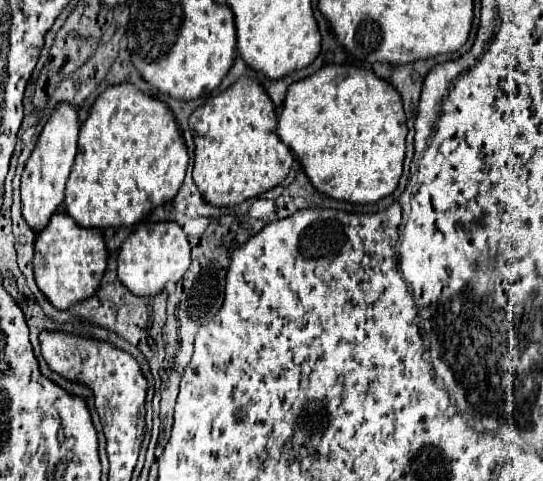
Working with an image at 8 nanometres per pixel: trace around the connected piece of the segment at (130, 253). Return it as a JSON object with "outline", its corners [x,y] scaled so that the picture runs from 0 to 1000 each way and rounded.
{"outline":[[[322,459],[256,468],[223,509],[219,522],[219,584],[256,617],[293,613],[311,588],[326,588],[352,547],[352,514],[333,468]]]}

